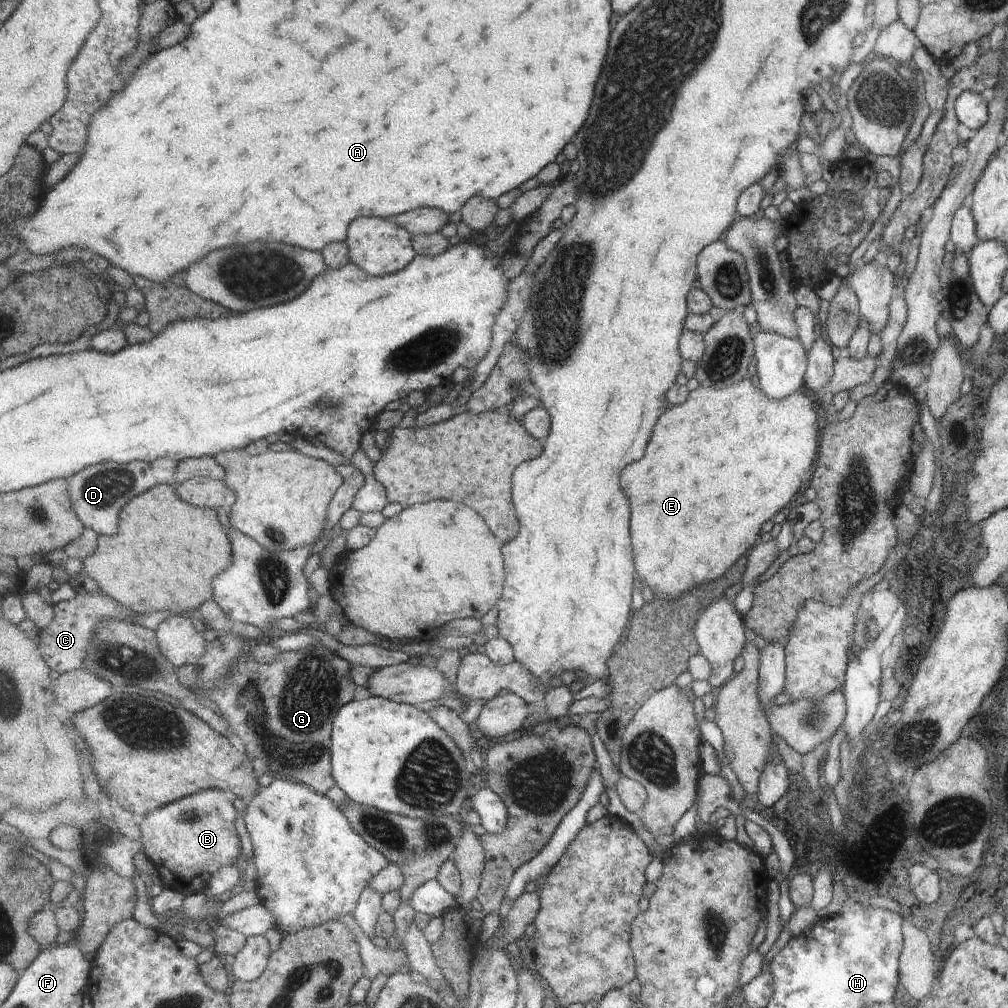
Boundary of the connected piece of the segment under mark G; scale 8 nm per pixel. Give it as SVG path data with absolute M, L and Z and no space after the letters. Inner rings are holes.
M321 643L313 648L283 651L275 664L261 664L246 658L233 668L233 676L223 686L212 688L209 696L230 728L241 737L251 758L265 760L277 776L293 778L324 795L337 785L332 773L332 730L341 708L355 701L357 686L353 682L352 666L344 657L337 656L334 648L329 650Z

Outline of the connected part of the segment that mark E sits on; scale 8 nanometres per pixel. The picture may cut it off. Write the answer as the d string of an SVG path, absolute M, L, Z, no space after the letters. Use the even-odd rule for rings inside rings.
M743 379L735 386L729 388L707 388L699 385L690 392L689 400L685 404L667 406L665 416L657 422L657 428L653 432L653 440L649 444L649 452L643 460L633 462L629 468L625 468L621 476L621 484L625 492L629 492L629 498L633 500L633 520L631 520L631 532L633 532L633 544L635 544L635 556L637 556L637 572L641 580L645 580L653 592L665 596L665 598L679 598L687 596L695 588L705 583L712 583L720 579L730 569L735 560L745 554L755 538L759 536L759 526L769 520L779 510L785 510L789 504L793 504L797 498L801 498L801 490L810 478L812 467L817 456L817 426L819 417L817 408L807 394L793 392L781 400L767 398L751 380Z

